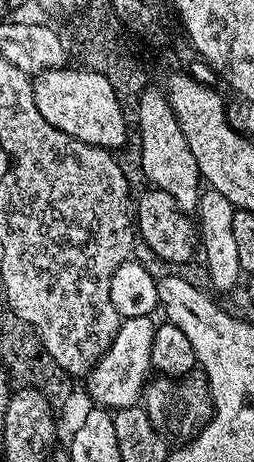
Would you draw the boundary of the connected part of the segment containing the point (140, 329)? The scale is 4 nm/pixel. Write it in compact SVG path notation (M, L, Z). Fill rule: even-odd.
M134 316L123 319L110 344L110 348L103 354L95 366L88 371L88 394L93 398L95 405L115 412L130 408L141 401L144 387L150 381L153 373L152 349L157 323L149 316Z

